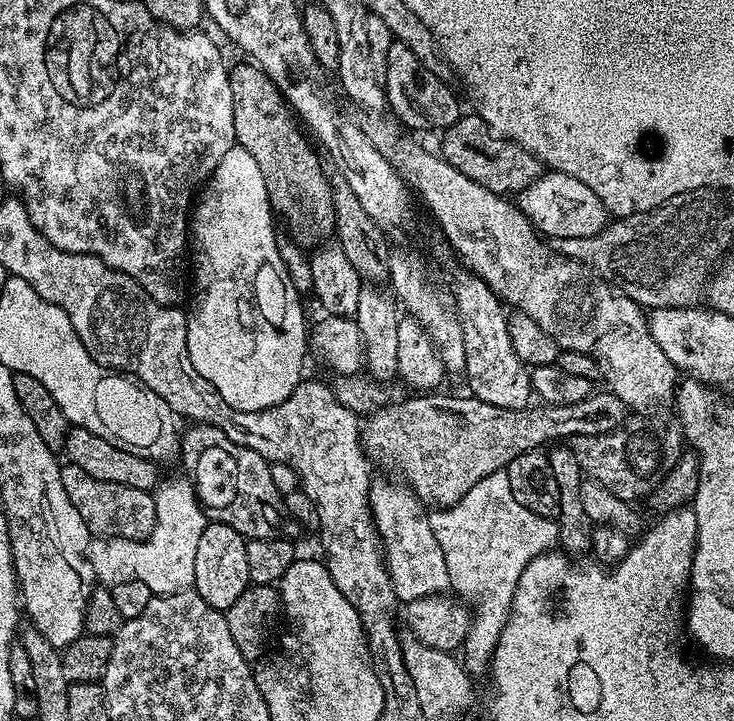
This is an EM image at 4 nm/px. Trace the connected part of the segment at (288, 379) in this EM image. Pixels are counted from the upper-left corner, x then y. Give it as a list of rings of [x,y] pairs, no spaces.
[[[234,146],[230,150],[226,150],[226,154],[222,154],[222,162],[218,162],[218,166],[208,177],[191,209],[190,220],[190,248],[191,251],[196,251],[196,261],[193,264],[191,261],[190,264],[190,300],[192,296],[192,305],[187,305],[186,308],[188,317],[186,350],[194,370],[198,370],[198,374],[202,374],[202,378],[206,378],[206,382],[210,382],[214,386],[214,390],[218,394],[222,394],[222,398],[227,404],[234,406],[234,410],[261,412],[278,402],[286,402],[286,398],[296,389],[305,375],[304,352],[306,356],[310,348],[310,332],[306,324],[304,328],[304,308],[300,305],[301,293],[294,290],[294,282],[290,282],[290,274],[286,274],[286,266],[282,262],[280,251],[276,245],[278,231],[276,232],[275,226],[272,225],[274,213],[266,194],[266,182],[262,182],[262,170],[258,170],[253,156],[246,149]]]

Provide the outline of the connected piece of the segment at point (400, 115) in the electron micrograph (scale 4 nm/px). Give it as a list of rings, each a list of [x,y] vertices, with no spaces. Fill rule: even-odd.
[[[397,40],[392,41],[390,54],[386,54],[382,83],[387,107],[389,109],[392,107],[391,115],[405,129],[417,128],[420,132],[426,131],[427,128],[443,130],[455,123],[462,115],[455,94],[447,88],[449,85],[439,80],[426,66],[422,66],[422,62],[418,62],[418,57]]]

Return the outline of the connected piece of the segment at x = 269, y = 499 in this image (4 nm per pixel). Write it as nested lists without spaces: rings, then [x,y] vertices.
[[[193,423],[188,429],[183,429],[178,440],[178,457],[184,463],[187,479],[192,481],[192,487],[196,489],[196,498],[210,513],[211,519],[217,524],[225,524],[238,534],[242,534],[247,541],[258,538],[278,538],[282,535],[284,520],[286,521],[286,509],[284,497],[281,496],[278,486],[274,486],[274,478],[270,478],[270,463],[262,458],[262,454],[254,454],[246,446],[238,446],[226,434],[222,434],[220,428],[213,424]]]

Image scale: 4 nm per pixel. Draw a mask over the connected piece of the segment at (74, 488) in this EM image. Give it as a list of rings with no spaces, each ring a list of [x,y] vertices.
[[[65,463],[61,467],[62,486],[66,486],[66,498],[82,514],[89,533],[100,538],[117,540],[146,540],[156,525],[156,497],[152,492],[134,490],[130,486],[118,486],[118,482],[102,482],[82,470],[82,466]]]

